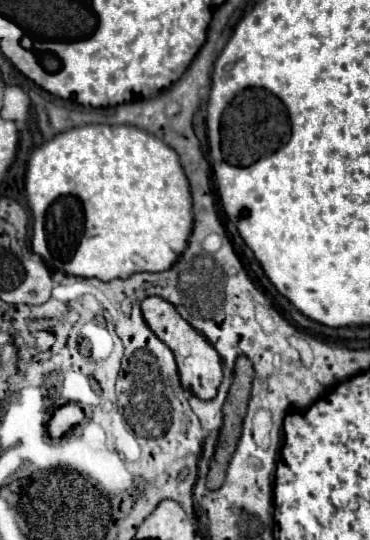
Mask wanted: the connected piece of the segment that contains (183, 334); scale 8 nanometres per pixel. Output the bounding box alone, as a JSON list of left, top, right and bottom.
[141,296,223,400]

